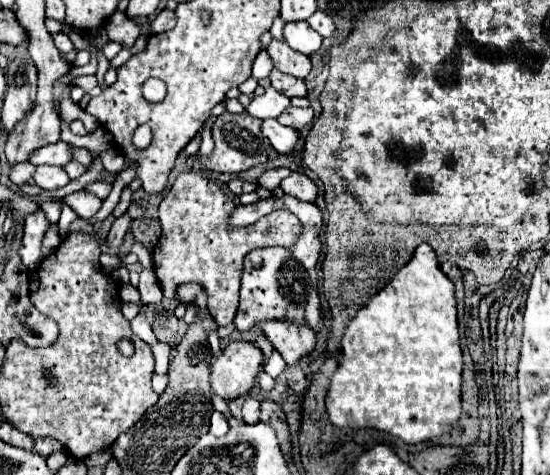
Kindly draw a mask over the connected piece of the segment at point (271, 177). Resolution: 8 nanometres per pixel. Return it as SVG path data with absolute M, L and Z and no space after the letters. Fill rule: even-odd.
M279 167L279 169L269 169L269 171L265 171L261 177L259 177L259 185L261 187L265 187L265 189L269 189L269 191L273 191L275 187L279 187L279 183L281 183L281 179L283 177L287 177L287 173L291 173L289 169L285 169L285 167Z

